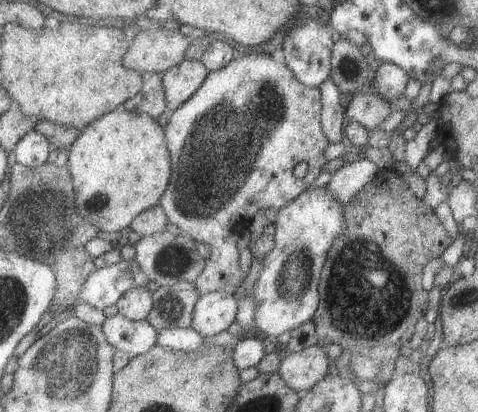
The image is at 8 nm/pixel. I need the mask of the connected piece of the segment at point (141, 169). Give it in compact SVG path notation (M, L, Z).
M121 108L92 122L67 149L78 213L102 231L128 230L139 214L162 201L173 174L170 151L165 128L150 114Z

